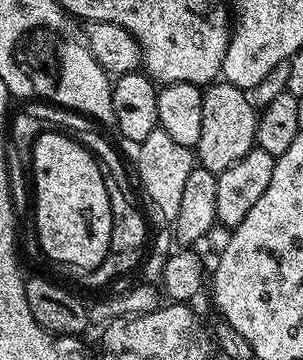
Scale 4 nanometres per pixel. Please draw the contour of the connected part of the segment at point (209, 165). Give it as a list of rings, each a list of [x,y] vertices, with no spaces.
[[[224,82],[208,85],[203,91],[203,122],[195,149],[196,163],[215,174],[227,170],[227,166],[235,166],[256,145],[258,115],[246,89]]]

